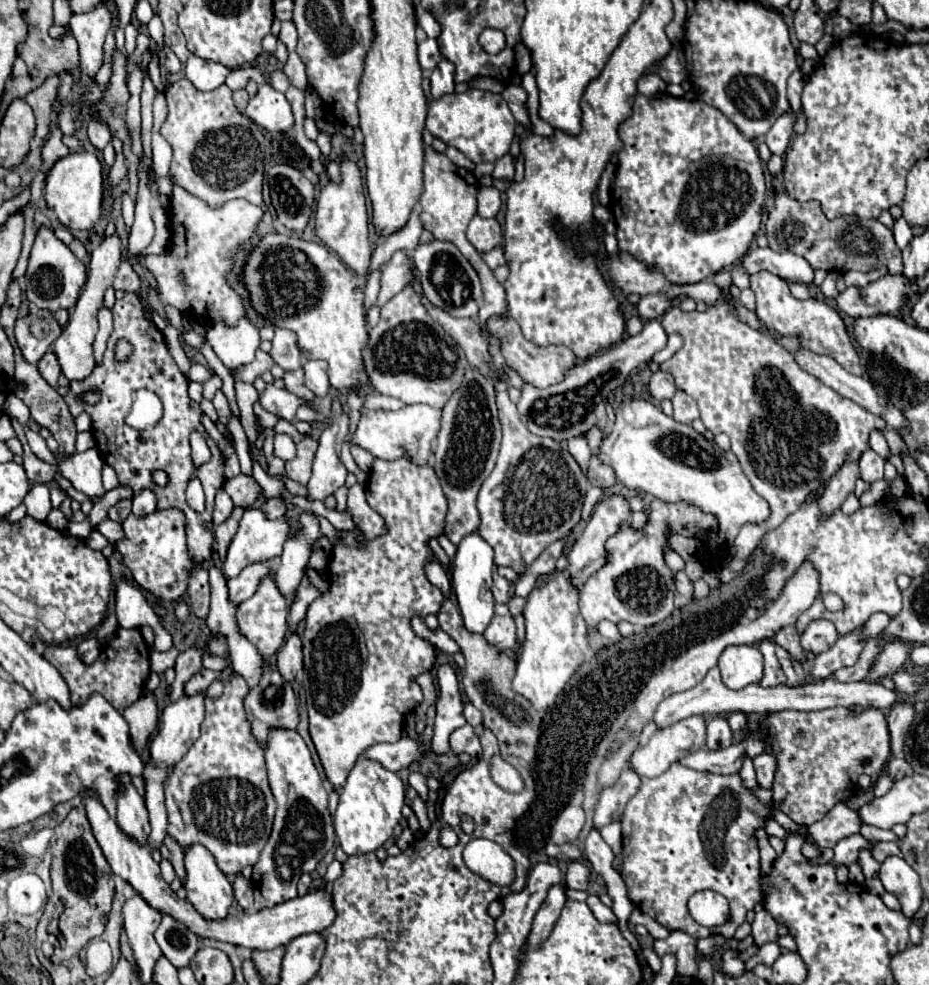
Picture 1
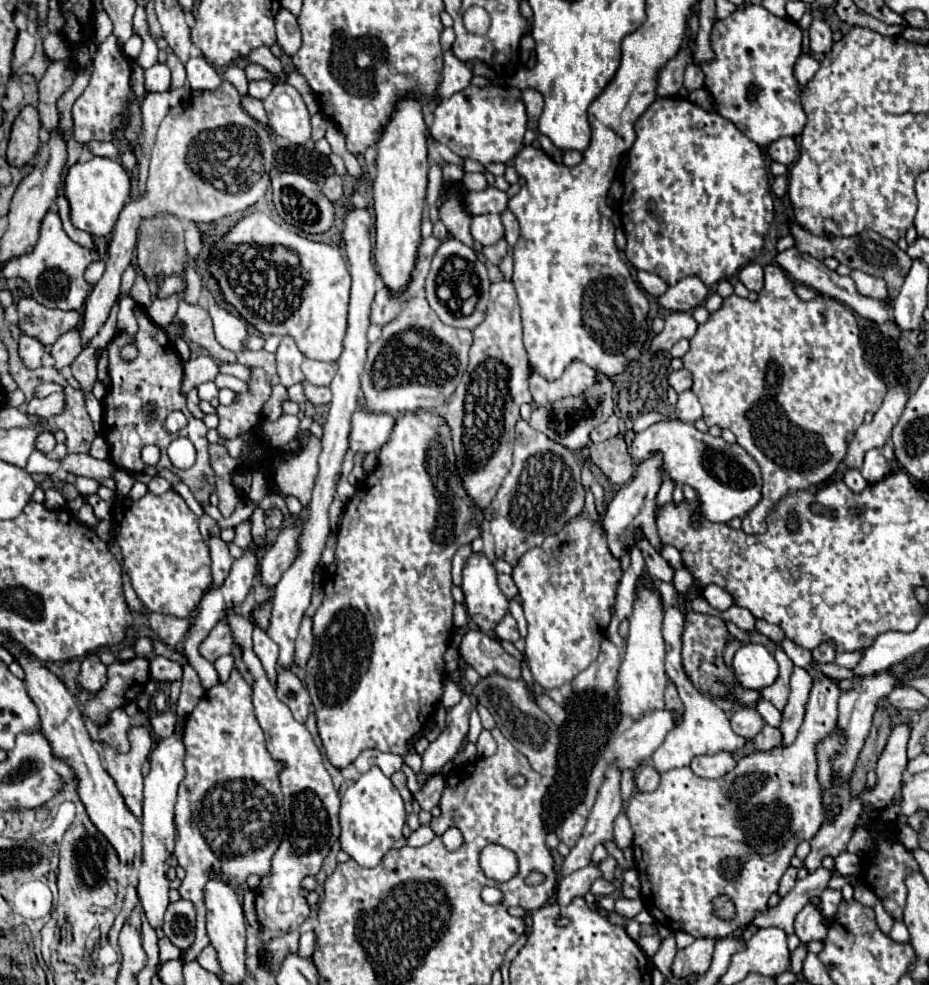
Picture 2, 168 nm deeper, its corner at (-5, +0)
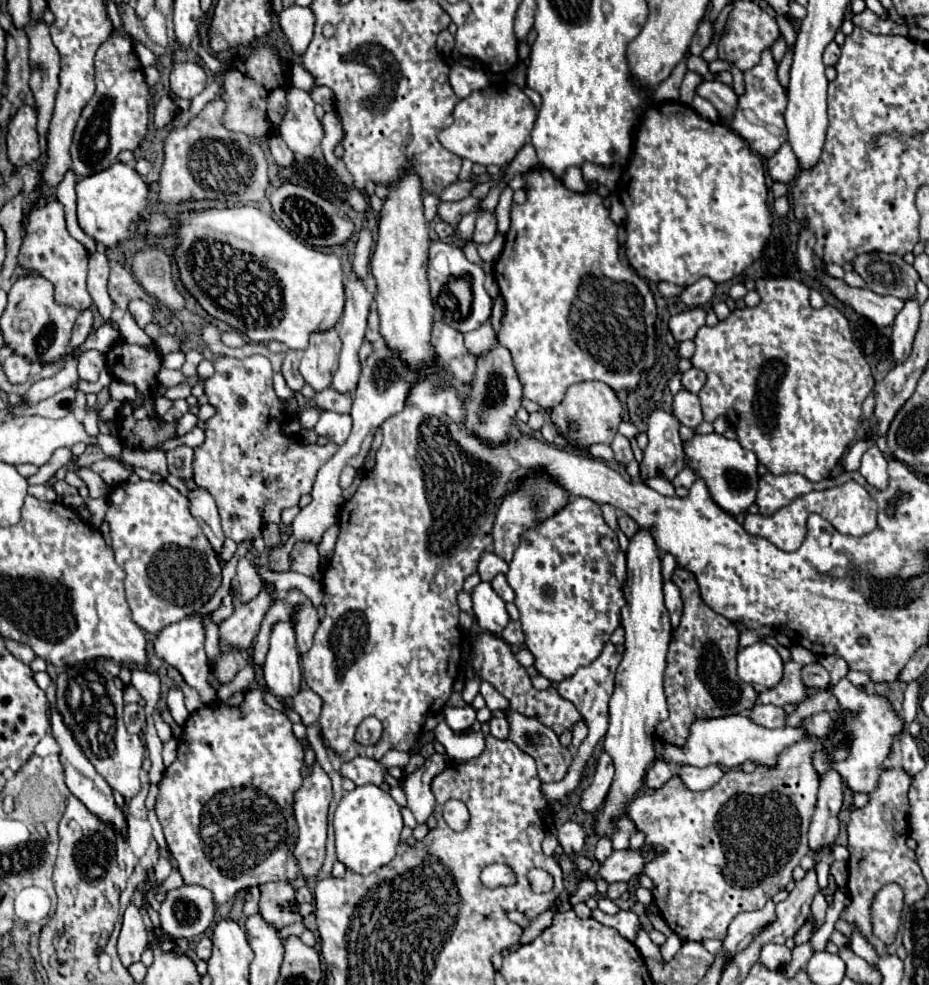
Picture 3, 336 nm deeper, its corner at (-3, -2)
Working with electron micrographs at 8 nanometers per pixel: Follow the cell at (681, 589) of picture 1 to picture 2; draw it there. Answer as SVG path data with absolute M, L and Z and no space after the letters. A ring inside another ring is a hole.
M646 539L640 541L640 549L642 549L644 561L646 561L646 571L648 571L654 579L672 583L672 579L674 579L674 569L668 565L668 561L666 561Z

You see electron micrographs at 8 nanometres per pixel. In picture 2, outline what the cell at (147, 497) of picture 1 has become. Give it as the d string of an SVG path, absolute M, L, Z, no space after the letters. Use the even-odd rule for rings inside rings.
M159 477L153 478L147 486L148 490L154 493L155 496L161 495L170 489L170 483L166 479Z

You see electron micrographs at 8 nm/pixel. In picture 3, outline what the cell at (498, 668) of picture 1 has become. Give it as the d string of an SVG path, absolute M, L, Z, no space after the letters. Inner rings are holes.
M508 711L506 719L510 723L510 741L534 757L540 779L564 779L572 765L572 755L560 745L558 735L552 729L544 727L536 717L524 717L520 713Z

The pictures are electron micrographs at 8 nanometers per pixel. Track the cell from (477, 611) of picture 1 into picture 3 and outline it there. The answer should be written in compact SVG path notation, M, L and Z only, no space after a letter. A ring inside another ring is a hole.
M480 583L472 593L472 601L478 625L492 635L500 635L500 631L504 631L504 627L508 625L510 617L504 601L496 595L490 583Z

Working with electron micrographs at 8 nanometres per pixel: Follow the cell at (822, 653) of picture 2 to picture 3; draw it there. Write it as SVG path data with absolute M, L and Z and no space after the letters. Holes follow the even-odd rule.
M810 663L802 667L802 679L806 687L816 687L816 689L828 689L830 685L830 675L820 663Z

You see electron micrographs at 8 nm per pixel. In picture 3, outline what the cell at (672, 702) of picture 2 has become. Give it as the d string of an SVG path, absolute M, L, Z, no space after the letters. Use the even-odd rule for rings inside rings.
M678 567L672 581L682 591L684 613L680 625L672 633L668 649L668 667L664 675L664 691L668 697L670 717L656 725L656 739L684 747L688 741L688 727L692 719L714 719L724 715L738 715L750 711L758 699L758 693L752 685L744 683L736 675L736 655L738 655L738 627L714 613L700 597L700 587L696 577Z

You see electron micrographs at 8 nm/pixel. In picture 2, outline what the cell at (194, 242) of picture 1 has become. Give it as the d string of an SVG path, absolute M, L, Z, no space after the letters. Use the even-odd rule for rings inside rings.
M174 293L174 295L168 295L168 297L164 297L164 299L156 297L156 299L152 301L150 309L146 309L146 313L148 313L148 317L150 317L158 327L166 329L168 323L172 321L176 309L178 309L178 295Z

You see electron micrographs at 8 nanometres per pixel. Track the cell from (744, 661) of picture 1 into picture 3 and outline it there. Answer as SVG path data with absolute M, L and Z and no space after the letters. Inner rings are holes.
M766 641L744 647L738 653L738 677L750 683L758 693L772 689L782 679L784 661Z

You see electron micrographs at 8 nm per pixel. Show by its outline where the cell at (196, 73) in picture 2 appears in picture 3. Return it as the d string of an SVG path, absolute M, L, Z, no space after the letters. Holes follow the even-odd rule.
M178 63L170 71L170 93L174 97L192 99L206 87L206 73L196 63Z

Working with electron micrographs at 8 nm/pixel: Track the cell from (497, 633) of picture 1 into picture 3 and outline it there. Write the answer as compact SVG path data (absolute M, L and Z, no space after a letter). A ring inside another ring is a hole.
M510 621L508 627L504 629L502 633L502 639L512 645L512 647L520 647L524 643L524 631L522 631L522 625L518 621Z

